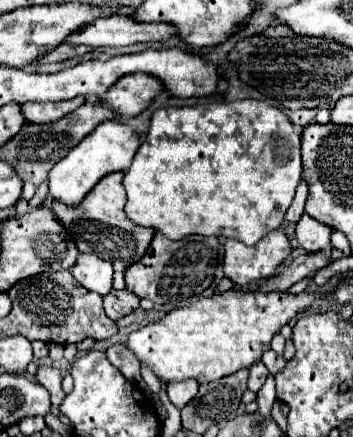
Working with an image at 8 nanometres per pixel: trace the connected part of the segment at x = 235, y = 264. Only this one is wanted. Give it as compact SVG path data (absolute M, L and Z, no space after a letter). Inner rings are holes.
M283 228L269 232L255 246L245 246L241 240L225 242L223 272L235 284L251 284L273 276L273 272L289 258L291 242Z

